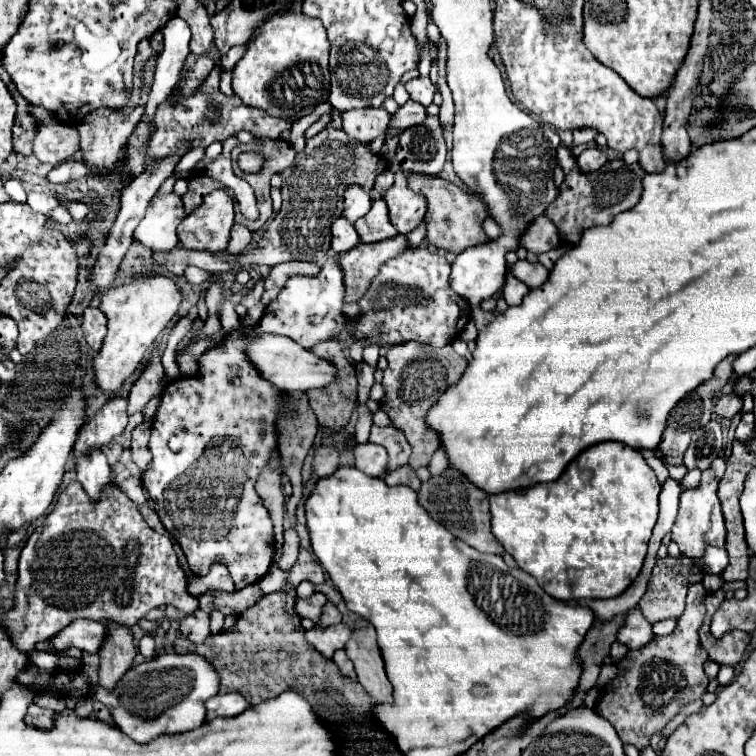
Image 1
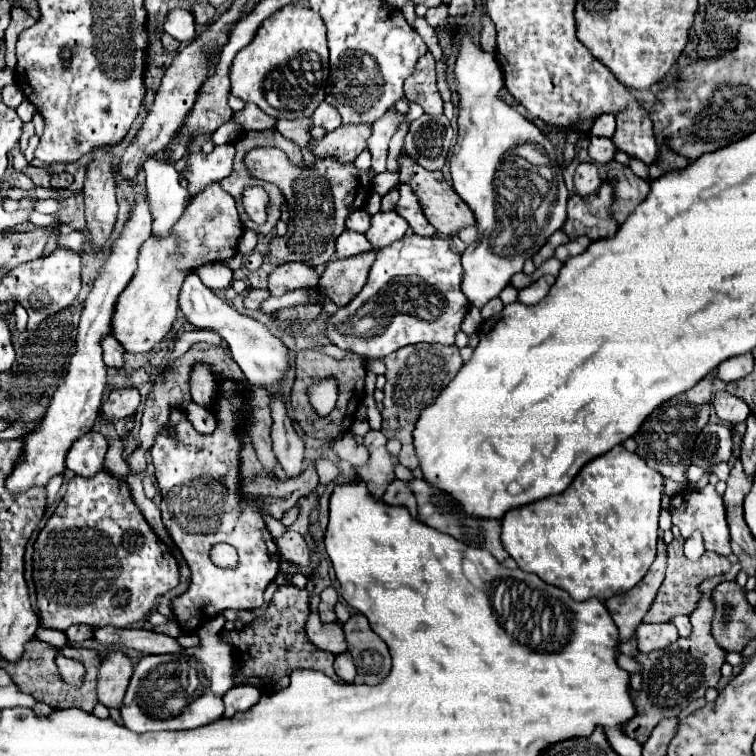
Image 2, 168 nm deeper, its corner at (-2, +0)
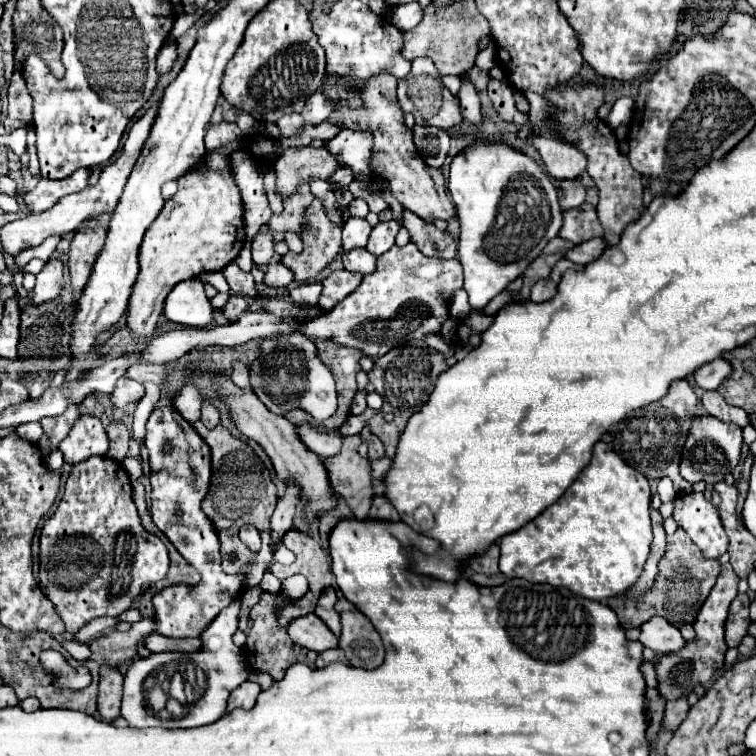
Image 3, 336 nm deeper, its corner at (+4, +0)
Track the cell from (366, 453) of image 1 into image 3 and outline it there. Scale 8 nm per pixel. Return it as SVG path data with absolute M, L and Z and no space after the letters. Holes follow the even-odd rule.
M300 423L296 433L302 443L320 457L332 457L342 447L342 435L338 431L318 431L310 423Z

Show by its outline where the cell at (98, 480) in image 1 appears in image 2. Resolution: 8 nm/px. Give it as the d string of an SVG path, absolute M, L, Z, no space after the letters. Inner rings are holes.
M90 431L84 437L76 439L72 449L66 455L66 467L80 477L94 477L104 469L104 455L108 449L108 441L102 433Z

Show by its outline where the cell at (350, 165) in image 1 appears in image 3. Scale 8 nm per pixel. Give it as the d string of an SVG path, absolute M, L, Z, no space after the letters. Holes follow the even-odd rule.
M314 199L314 205L306 211L306 219L310 219L312 229L308 229L302 237L304 251L300 255L286 253L282 257L282 263L294 271L296 281L314 281L320 271L328 267L342 251L342 229L336 223L328 221L326 211L318 199Z

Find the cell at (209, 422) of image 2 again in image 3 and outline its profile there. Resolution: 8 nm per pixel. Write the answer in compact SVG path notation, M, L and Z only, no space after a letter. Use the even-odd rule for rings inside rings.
M202 421L194 423L196 433L206 441L206 445L210 447L210 455L212 455L212 477L210 477L210 489L202 501L202 511L206 513L206 517L212 521L218 537L220 537L220 553L222 557L226 557L226 553L232 549L236 551L236 537L238 537L238 529L244 523L250 523L254 527L260 529L262 535L262 549L256 555L250 555L248 559L240 559L242 565L248 565L246 571L246 579L244 579L244 587L252 589L260 583L264 567L268 561L272 561L272 553L270 553L270 517L274 513L274 505L276 505L276 487L270 479L270 471L264 469L262 461L258 459L258 455L238 437L234 437L224 425L218 425L216 429L206 429ZM232 489L244 489L242 497L232 497Z

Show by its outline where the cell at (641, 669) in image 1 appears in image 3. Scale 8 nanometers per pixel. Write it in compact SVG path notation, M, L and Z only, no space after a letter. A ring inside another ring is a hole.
M726 563L722 565L722 571L718 575L716 585L712 587L706 603L702 605L698 619L694 621L694 629L696 629L696 639L686 643L686 649L678 651L678 653L670 653L664 655L662 661L656 665L656 673L658 673L658 681L660 687L658 691L670 701L670 699L678 699L678 697L686 697L696 683L708 683L712 681L712 675L716 675L722 667L724 667L724 655L726 655L726 641L724 641L724 625L726 625L726 617L728 617L728 607L734 601L734 597L738 595L738 575L732 571L732 567Z

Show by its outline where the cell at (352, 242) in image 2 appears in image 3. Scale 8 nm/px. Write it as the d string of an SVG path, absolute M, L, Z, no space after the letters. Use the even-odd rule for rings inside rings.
M352 249L350 253L342 253L344 269L360 275L370 275L376 271L376 257L366 249Z

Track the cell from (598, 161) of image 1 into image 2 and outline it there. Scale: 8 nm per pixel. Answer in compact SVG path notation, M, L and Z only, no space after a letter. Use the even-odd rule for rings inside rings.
M580 163L574 173L574 187L578 195L590 195L594 193L602 183L600 171L596 163Z

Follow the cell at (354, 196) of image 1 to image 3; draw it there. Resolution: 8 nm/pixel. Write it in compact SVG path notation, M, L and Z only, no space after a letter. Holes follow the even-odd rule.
M350 217L348 223L342 229L342 249L352 251L352 249L358 249L358 247L366 247L370 231L372 231L372 227L368 225L366 219Z

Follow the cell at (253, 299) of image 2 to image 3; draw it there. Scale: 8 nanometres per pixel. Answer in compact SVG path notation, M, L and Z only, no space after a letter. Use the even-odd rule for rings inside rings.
M230 295L226 305L220 309L228 321L236 321L244 311L248 309L248 303L242 295Z

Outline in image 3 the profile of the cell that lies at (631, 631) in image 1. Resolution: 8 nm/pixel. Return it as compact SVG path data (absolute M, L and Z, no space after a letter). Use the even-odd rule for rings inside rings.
M654 617L646 621L640 629L642 633L638 641L656 653L674 653L686 645L678 627L670 625L664 617Z

